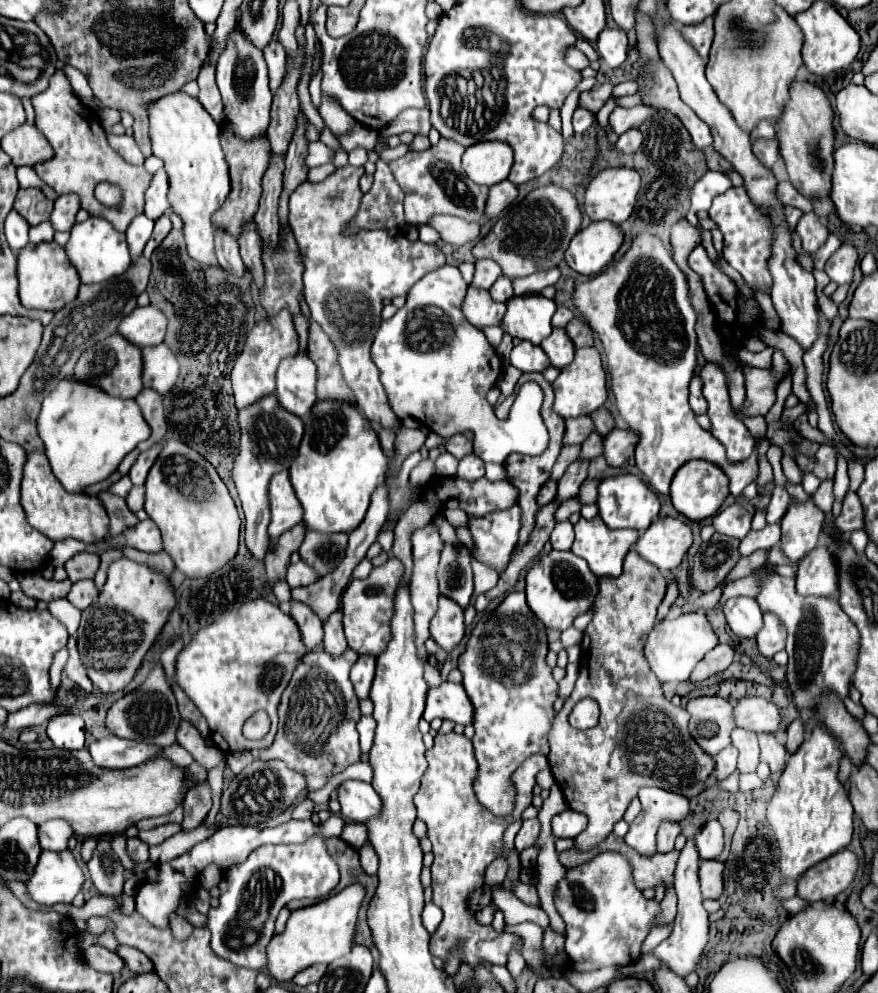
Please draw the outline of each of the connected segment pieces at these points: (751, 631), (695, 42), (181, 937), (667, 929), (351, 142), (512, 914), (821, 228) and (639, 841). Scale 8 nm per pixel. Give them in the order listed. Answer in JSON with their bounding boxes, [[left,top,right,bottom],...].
[[723,597,763,639],[681,17,713,57],[171,915,193,941],[641,925,671,953],[341,123,377,151],[493,889,549,929],[795,211,829,253],[625,787,689,855]]

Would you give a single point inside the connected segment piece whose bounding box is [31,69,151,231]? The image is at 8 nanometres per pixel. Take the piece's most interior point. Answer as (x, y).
(83, 158)

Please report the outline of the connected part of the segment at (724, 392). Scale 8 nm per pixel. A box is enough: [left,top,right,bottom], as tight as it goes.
[699,363,753,461]

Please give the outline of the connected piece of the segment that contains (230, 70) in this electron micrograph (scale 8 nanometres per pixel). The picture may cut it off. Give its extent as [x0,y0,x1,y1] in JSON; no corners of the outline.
[217,25,271,141]

